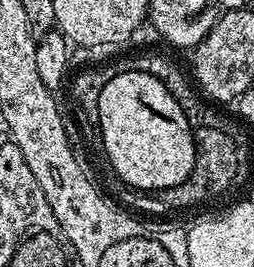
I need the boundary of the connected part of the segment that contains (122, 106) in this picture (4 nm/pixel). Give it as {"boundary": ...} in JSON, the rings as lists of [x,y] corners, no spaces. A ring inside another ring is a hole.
{"boundary":[[[131,69],[126,73],[115,73],[112,79],[108,79],[108,84],[100,94],[99,119],[96,125],[98,129],[102,128],[102,145],[106,148],[106,157],[110,160],[111,167],[118,172],[120,180],[131,185],[131,190],[171,189],[188,179],[196,152],[192,121],[180,107],[180,103],[176,103],[168,87],[160,83],[160,79]]]}

